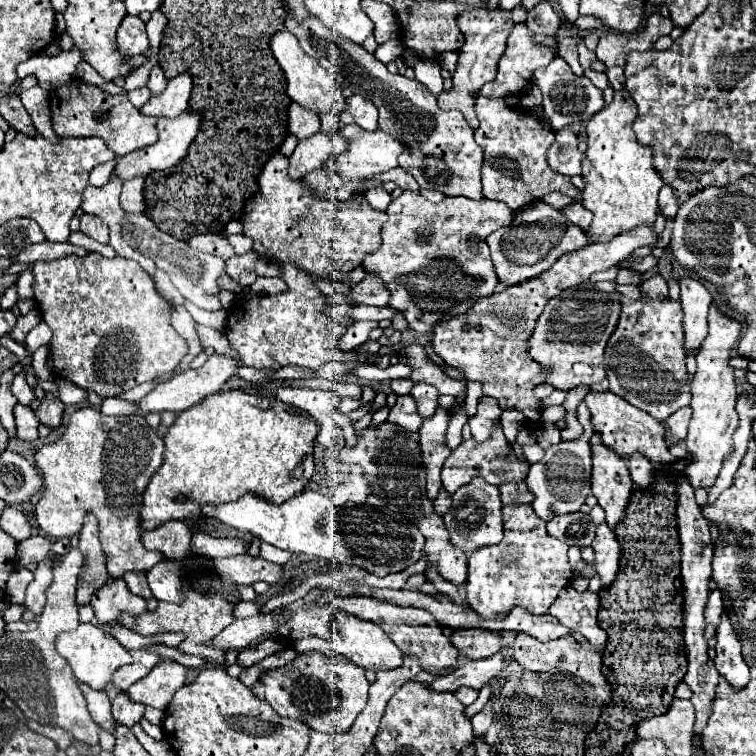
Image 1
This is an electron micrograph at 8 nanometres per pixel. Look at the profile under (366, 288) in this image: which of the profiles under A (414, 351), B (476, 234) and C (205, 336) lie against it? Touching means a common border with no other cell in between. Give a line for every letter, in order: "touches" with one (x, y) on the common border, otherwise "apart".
A: apart
B: touches (381, 283)
C: apart

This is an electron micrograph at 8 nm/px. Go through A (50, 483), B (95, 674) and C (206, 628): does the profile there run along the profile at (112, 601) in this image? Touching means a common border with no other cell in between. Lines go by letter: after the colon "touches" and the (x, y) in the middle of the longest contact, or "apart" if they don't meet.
A: touches (116, 579)
B: touches (101, 627)
C: touches (132, 616)

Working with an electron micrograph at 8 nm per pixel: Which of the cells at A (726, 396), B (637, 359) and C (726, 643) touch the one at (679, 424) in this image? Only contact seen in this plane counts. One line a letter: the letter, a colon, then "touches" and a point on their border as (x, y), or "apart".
A: touches (687, 429)
B: touches (675, 411)
C: apart

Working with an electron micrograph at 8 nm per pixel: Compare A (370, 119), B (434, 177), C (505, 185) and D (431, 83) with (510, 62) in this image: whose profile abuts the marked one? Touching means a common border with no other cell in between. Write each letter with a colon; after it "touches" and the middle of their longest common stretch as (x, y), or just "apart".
A: apart
B: apart
C: touches (491, 97)
D: apart

